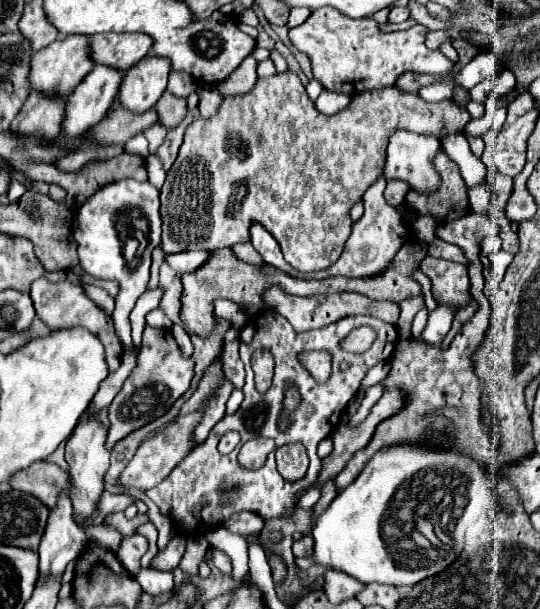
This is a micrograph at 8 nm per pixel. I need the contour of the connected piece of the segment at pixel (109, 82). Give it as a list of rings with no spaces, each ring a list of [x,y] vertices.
[[[96,65],[68,99],[62,133],[76,137],[96,125],[118,97],[124,73],[106,65]]]

